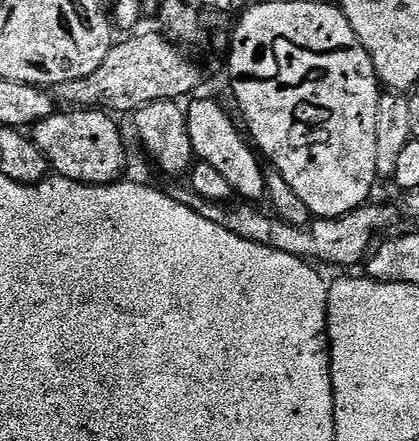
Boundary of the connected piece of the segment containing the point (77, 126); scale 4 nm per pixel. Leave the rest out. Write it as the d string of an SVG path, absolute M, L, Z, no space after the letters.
M95 109L60 111L33 126L30 138L61 178L100 186L117 182L126 167L126 147L113 119L111 114Z

